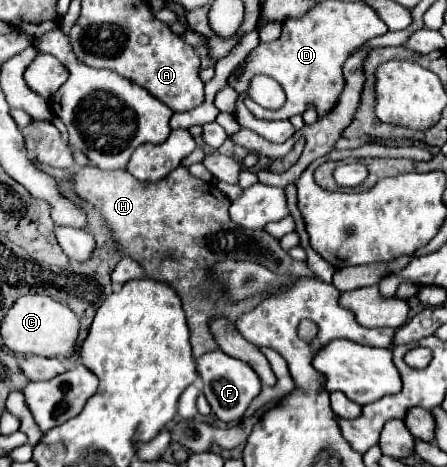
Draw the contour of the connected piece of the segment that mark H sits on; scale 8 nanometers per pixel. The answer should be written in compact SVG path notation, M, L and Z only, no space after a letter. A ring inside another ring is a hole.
M93 164L81 166L73 172L71 178L73 192L93 204L111 230L113 242L121 256L129 256L145 270L147 278L169 284L181 298L183 310L187 316L187 326L191 332L191 348L193 356L219 350L215 338L209 330L209 322L213 316L225 316L229 322L237 322L237 318L251 311L259 302L251 298L249 302L227 302L221 294L219 286L207 278L207 268L219 260L235 258L235 260L251 260L257 264L265 264L269 270L277 274L293 274L293 276L313 276L305 262L295 262L281 250L279 240L271 238L263 230L245 230L229 220L229 198L211 182L203 182L189 174L187 168L179 166L169 176L165 176L157 184L145 184L135 180L129 172L115 170L103 172ZM219 298L225 308L223 314L213 312L213 302Z

